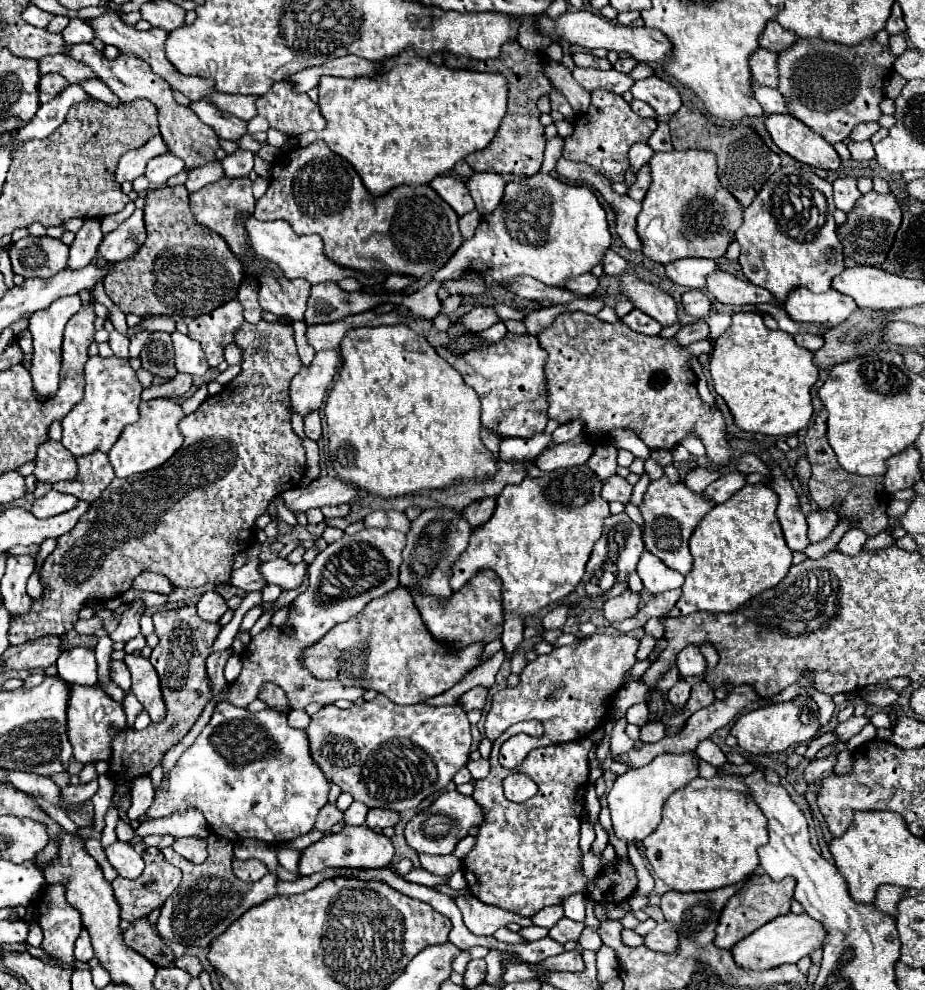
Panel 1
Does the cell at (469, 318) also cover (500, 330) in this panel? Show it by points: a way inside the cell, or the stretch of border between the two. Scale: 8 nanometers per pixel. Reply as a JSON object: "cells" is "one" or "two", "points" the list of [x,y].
{"cells":"two","points":[[480,333],[482,331],[487,330],[487,328],[491,329],[494,325],[497,325],[501,321]]}

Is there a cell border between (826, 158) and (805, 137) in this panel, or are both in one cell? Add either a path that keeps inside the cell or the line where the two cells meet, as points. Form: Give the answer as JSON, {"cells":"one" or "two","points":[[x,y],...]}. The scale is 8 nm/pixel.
{"cells":"one","points":[[818,147]]}

